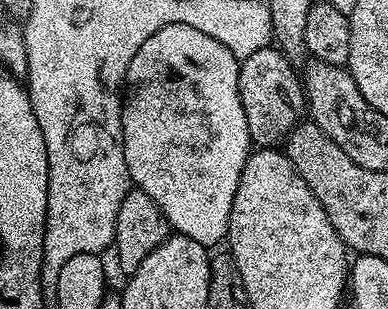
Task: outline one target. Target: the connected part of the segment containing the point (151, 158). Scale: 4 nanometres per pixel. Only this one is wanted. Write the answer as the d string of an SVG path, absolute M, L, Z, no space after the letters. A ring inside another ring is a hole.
M168 25L164 29L152 33L152 37L148 37L148 41L144 41L144 45L140 45L140 49L136 49L136 57L132 57L124 80L126 99L124 95L120 103L124 161L128 165L131 184L137 190L148 193L148 197L152 197L152 201L156 201L156 205L162 210L164 217L177 234L192 237L192 241L200 241L208 249L213 248L213 243L218 243L221 239L223 242L227 238L230 230L232 201L236 197L236 185L240 185L240 173L252 150L248 133L248 117L244 117L244 105L240 101L239 66L240 61L237 57L227 47L220 45L220 41L208 37L208 33L200 33L200 29L192 29L192 25Z

